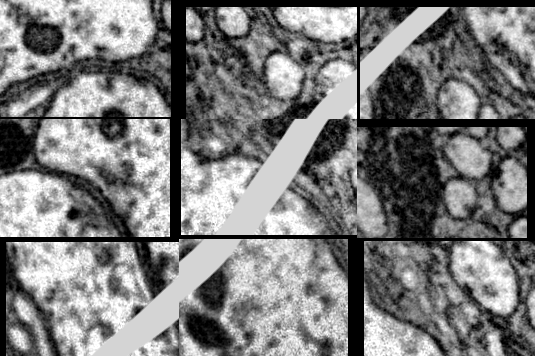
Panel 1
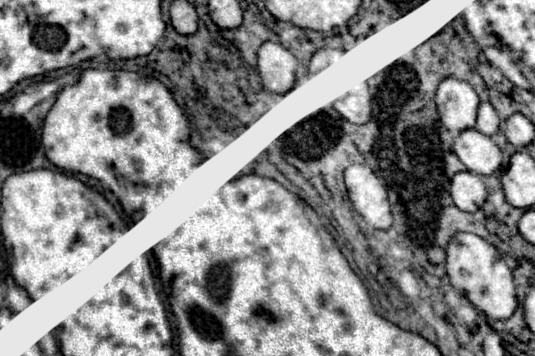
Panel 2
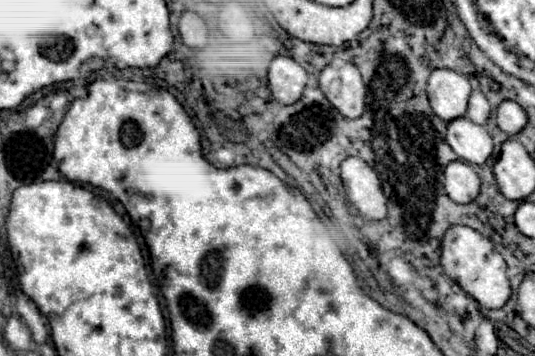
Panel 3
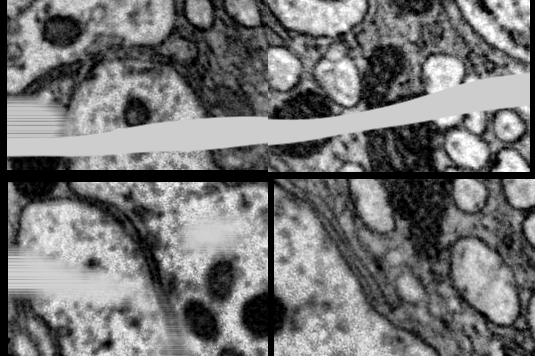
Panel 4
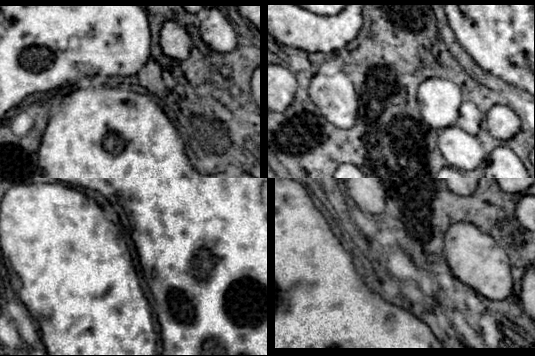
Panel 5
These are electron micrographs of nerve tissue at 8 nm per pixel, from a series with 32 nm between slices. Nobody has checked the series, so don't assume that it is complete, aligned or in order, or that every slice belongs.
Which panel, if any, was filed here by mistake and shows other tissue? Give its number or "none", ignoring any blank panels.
none

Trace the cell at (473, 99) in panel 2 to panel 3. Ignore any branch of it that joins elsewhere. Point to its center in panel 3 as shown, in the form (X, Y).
(448, 90)

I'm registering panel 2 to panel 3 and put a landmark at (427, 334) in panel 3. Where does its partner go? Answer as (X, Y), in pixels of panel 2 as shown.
(438, 349)

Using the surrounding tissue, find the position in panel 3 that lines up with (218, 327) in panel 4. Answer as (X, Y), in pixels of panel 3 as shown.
(210, 315)

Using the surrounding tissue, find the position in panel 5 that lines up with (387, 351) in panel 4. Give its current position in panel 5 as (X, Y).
(378, 327)

